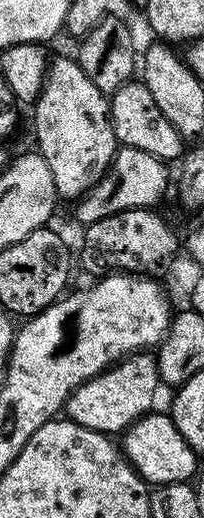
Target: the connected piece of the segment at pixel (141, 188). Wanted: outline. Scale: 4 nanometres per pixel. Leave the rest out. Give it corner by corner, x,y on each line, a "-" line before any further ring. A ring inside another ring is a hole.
119,146
106,176
73,204
74,215
79,219
79,224
95,223
100,221
100,217
108,217
112,213
128,209
157,208
157,203
166,195
166,186
169,183
171,186
172,183
172,175
170,179
170,171
166,167
169,166
163,160
157,159
152,153
144,153
144,149

